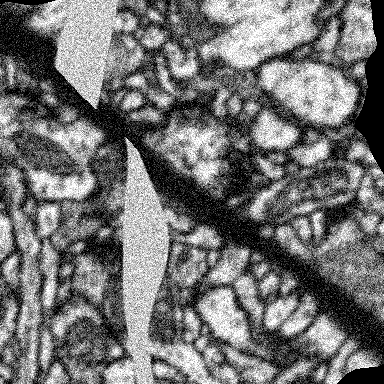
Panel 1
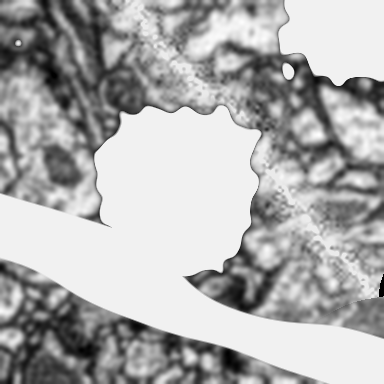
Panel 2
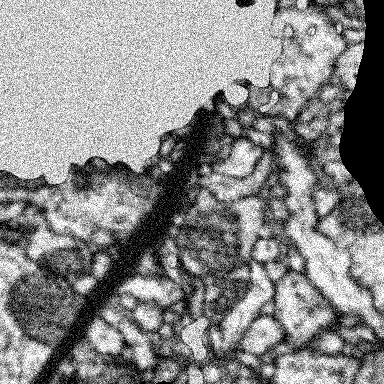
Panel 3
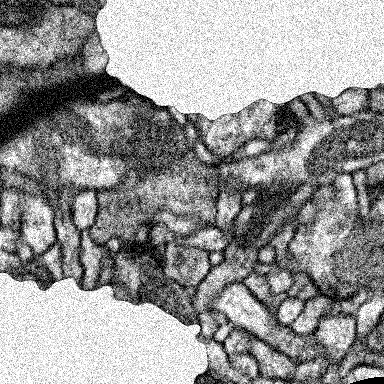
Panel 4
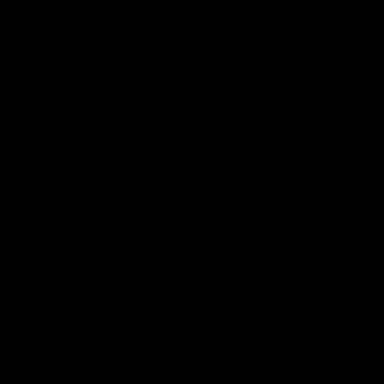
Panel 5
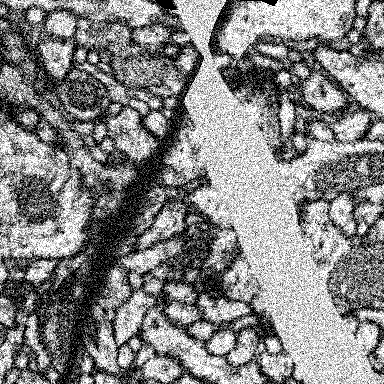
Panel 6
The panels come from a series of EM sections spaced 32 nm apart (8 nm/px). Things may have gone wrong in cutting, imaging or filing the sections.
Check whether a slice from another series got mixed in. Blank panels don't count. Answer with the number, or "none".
3

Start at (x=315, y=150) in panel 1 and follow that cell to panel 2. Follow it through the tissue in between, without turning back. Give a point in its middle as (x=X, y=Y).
(x=323, y=169)

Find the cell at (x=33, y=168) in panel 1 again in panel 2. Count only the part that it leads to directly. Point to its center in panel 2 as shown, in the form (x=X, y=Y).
(x=62, y=185)

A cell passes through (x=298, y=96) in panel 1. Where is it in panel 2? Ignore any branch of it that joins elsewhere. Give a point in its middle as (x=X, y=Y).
(x=360, y=132)

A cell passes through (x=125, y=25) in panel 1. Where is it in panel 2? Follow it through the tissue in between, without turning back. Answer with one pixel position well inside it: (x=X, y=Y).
(x=174, y=23)

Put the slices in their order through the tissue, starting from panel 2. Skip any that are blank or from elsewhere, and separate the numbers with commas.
2, 6, 4, 1

